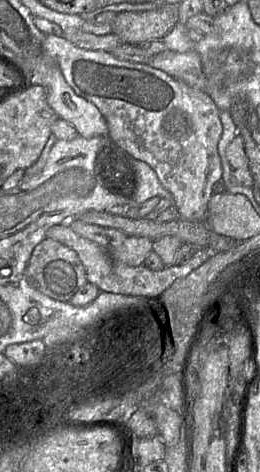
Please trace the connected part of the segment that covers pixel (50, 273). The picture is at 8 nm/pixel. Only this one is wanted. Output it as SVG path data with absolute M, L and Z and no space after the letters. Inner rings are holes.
M44 238L33 250L25 278L28 284L45 296L60 302L69 302L87 281L86 271L77 253L51 238Z

